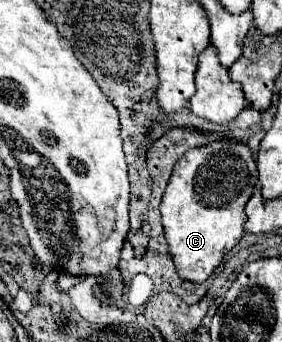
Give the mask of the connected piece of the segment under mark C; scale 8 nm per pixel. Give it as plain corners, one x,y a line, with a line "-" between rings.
237,138
189,150
189,154
177,162
159,210
169,254
181,278
195,284
205,282
221,264
223,256
241,240
245,204
253,194
255,182
257,166
249,148

